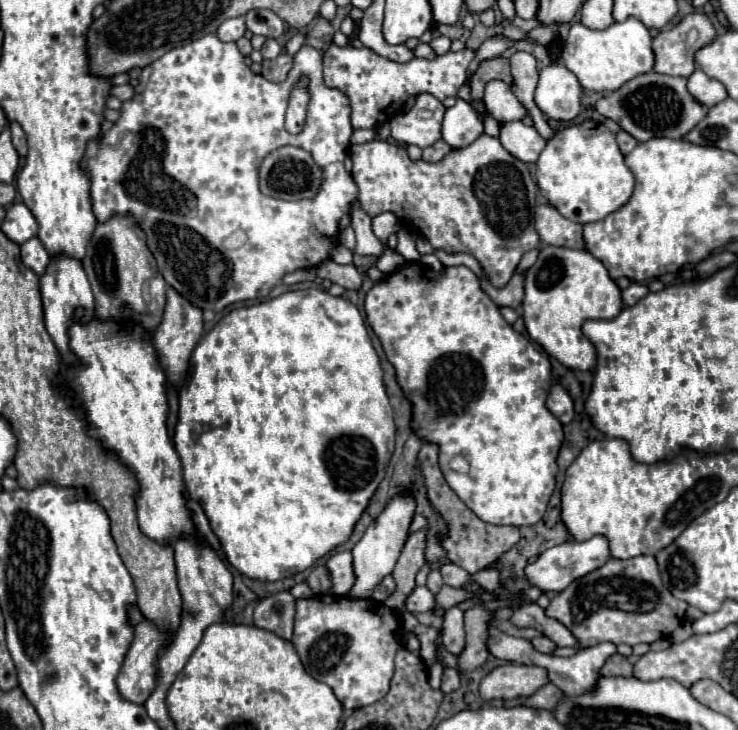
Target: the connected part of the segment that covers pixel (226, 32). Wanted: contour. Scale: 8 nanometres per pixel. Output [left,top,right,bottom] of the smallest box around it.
[218,16,246,42]

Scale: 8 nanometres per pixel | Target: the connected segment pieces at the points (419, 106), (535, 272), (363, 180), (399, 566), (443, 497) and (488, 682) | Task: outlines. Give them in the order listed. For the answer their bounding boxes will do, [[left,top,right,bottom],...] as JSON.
[[392,94,444,148],[522,246,622,372],[350,134,540,288],[384,528,426,612],[418,442,520,574],[480,664,548,702]]

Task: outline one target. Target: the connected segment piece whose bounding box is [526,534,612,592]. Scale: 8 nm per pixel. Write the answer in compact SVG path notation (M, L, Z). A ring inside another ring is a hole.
M594 536L590 540L584 542L564 542L560 546L554 546L550 550L546 550L544 554L540 554L540 558L534 564L526 566L526 578L530 580L530 584L542 588L544 592L562 592L570 582L574 582L576 578L582 578L594 570L598 570L600 566L604 566L610 560L610 544L606 536Z

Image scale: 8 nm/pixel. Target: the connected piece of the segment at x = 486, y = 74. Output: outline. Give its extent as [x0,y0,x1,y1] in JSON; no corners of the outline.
[470,58,512,100]

